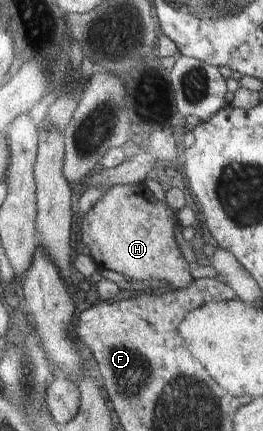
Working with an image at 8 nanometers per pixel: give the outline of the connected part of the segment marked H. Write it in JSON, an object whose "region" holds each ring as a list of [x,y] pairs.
{"region":[[[148,183],[116,185],[107,189],[102,200],[88,214],[83,215],[82,241],[100,268],[119,272],[130,281],[166,280],[176,289],[186,288],[194,278],[190,274],[190,264],[182,256],[174,238],[174,224],[179,225],[174,216],[175,211],[170,210],[166,204],[158,202],[154,195],[150,194]]]}

